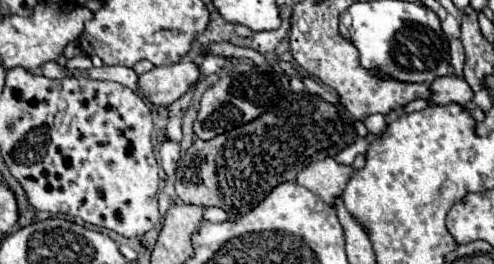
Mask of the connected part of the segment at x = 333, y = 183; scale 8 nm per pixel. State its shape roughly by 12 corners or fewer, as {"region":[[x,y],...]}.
{"region":[[333,158],[305,166],[297,184],[319,194],[327,204],[341,196],[351,166]]}

